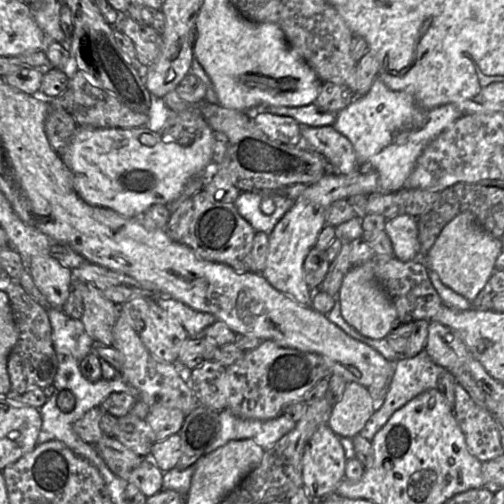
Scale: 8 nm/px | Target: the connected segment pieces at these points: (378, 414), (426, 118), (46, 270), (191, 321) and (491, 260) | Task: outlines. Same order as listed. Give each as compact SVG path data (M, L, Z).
M424 349L412 358L399 357L394 363L394 375L390 381L384 403L377 411L374 411L359 434L371 442L376 433L398 409L420 393L430 389L437 389L438 378L445 370L442 366L435 364Z
M378 77L365 95L356 96L351 104L338 114L321 111L314 103L299 107L259 105L245 113L252 118L262 112L289 116L306 126L333 126L351 142L358 171L359 166L366 162L374 166L379 175L377 192L382 194L401 190L424 148L463 115L455 104L424 109L417 104L412 94L393 91Z
M46 255L30 259L29 272L34 284L53 308L61 309L73 285L71 269Z
M160 296L155 301L182 324L191 338L199 337L206 327L217 321L213 314L196 311L170 296Z
M465 211L455 216L444 226L432 248L426 255L426 265L438 274L443 284L472 303L486 287L491 275L494 273L495 262L501 251L502 240L486 232L478 224L474 215L471 212Z

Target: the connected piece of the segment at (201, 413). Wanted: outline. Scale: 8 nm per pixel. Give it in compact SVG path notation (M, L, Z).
M199 405L185 417L179 430L181 456L174 468L185 469L206 454L207 447L217 438L221 429L219 411Z

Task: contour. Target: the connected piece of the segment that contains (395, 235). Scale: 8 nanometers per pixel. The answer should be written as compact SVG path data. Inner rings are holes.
M409 214L390 218L386 221L385 232L391 240L395 258L402 262L419 258L417 218Z

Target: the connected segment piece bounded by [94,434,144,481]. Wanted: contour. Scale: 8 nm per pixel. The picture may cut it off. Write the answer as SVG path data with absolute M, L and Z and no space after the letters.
M104 434L94 444L108 468L119 478L128 480L130 473L143 461L143 457L135 454L115 437Z

